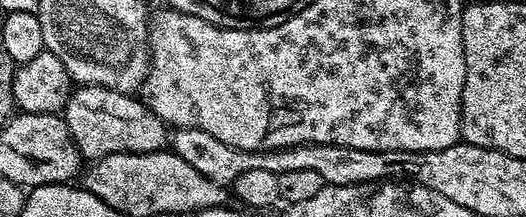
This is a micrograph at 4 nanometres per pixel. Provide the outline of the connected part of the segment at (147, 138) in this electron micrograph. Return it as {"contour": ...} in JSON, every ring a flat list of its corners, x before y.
{"contour":[[79,86,66,103,64,118,72,141,86,161,102,159,109,154,152,154,163,150,168,143,167,124,156,117,141,98,124,91]]}

